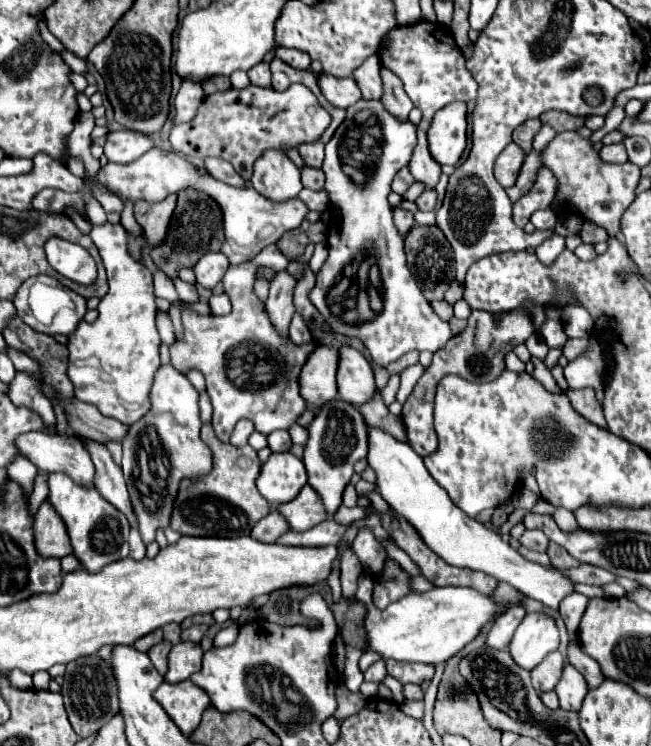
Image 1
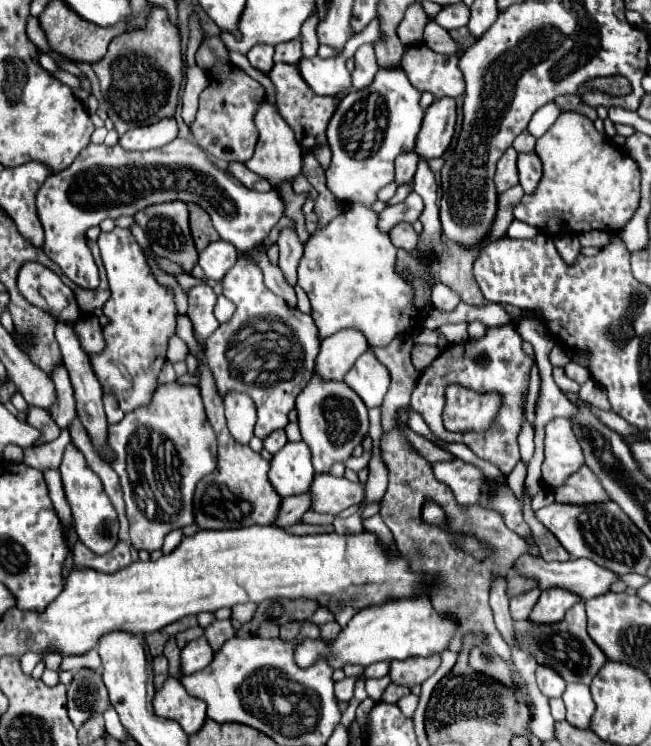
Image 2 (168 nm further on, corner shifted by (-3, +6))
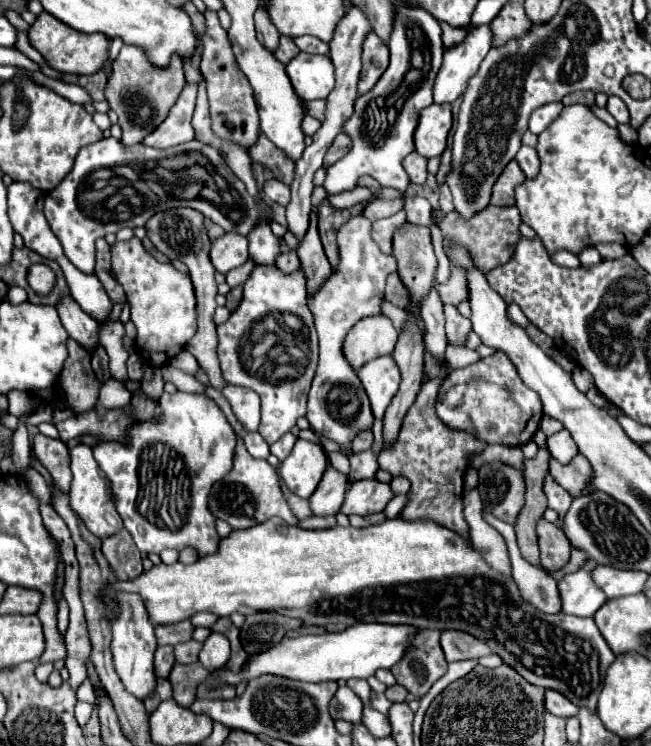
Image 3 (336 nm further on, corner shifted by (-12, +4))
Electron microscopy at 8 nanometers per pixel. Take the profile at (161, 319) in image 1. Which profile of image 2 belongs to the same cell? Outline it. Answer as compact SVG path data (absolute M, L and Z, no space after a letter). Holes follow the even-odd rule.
M171 337L171 341L169 341L169 349L167 349L167 361L169 361L169 363L185 361L187 353L189 353L189 349L187 349L185 341L179 339L179 337Z

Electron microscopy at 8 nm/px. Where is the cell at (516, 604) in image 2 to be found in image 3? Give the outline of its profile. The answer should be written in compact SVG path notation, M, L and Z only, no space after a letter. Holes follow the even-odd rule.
M484 513L484 519L506 539L508 551L510 551L510 561L512 561L512 577L520 589L520 597L526 603L532 603L542 613L558 613L560 611L560 595L556 581L546 575L542 569L530 565L520 557L518 545L516 545L516 535L514 527Z

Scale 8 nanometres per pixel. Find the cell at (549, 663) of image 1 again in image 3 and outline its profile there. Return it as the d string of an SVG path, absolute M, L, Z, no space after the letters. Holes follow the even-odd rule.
M546 689L544 693L544 703L546 703L546 709L558 717L572 717L578 713L578 707L564 695L560 695L560 691L552 691L552 689Z

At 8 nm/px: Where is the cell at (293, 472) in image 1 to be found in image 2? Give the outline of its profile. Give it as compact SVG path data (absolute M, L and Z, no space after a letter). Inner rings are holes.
M303 441L287 443L273 455L269 481L281 497L307 493L313 477L315 471L311 465L311 451Z

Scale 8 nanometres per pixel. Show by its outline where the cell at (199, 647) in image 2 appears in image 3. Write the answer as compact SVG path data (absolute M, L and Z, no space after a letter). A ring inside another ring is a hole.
M212 633L206 641L204 647L198 655L198 661L202 663L204 669L208 671L216 671L220 669L230 657L230 643L222 633Z

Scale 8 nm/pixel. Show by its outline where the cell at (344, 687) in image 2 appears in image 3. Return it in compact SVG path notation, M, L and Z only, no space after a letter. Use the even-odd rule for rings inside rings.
M340 687L330 701L330 715L332 719L346 719L358 725L361 723L362 707L362 699L350 687Z

